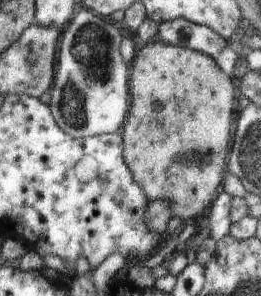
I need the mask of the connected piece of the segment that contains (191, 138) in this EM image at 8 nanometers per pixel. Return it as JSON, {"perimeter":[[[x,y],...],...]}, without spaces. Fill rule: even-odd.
{"perimeter":[[[160,41],[138,44],[138,52],[135,52],[132,62],[134,62],[134,110],[130,110],[130,122],[126,122],[125,129],[121,132],[126,138],[125,162],[134,173],[137,183],[146,186],[150,200],[163,200],[162,194],[166,194],[166,186],[170,186],[170,176],[174,174],[174,166],[182,162],[182,154],[188,150],[204,152],[202,166],[189,162],[187,164],[190,166],[185,167],[184,172],[178,174],[179,197],[174,192],[170,198],[171,204],[166,202],[166,206],[171,206],[174,216],[181,218],[183,222],[194,223],[196,218],[206,214],[206,210],[219,195],[226,175],[226,162],[230,154],[228,142],[230,142],[234,106],[236,106],[234,86],[228,74],[221,67],[218,68],[213,58],[185,46],[160,44]],[[166,104],[168,104],[168,144],[166,144]]]}

